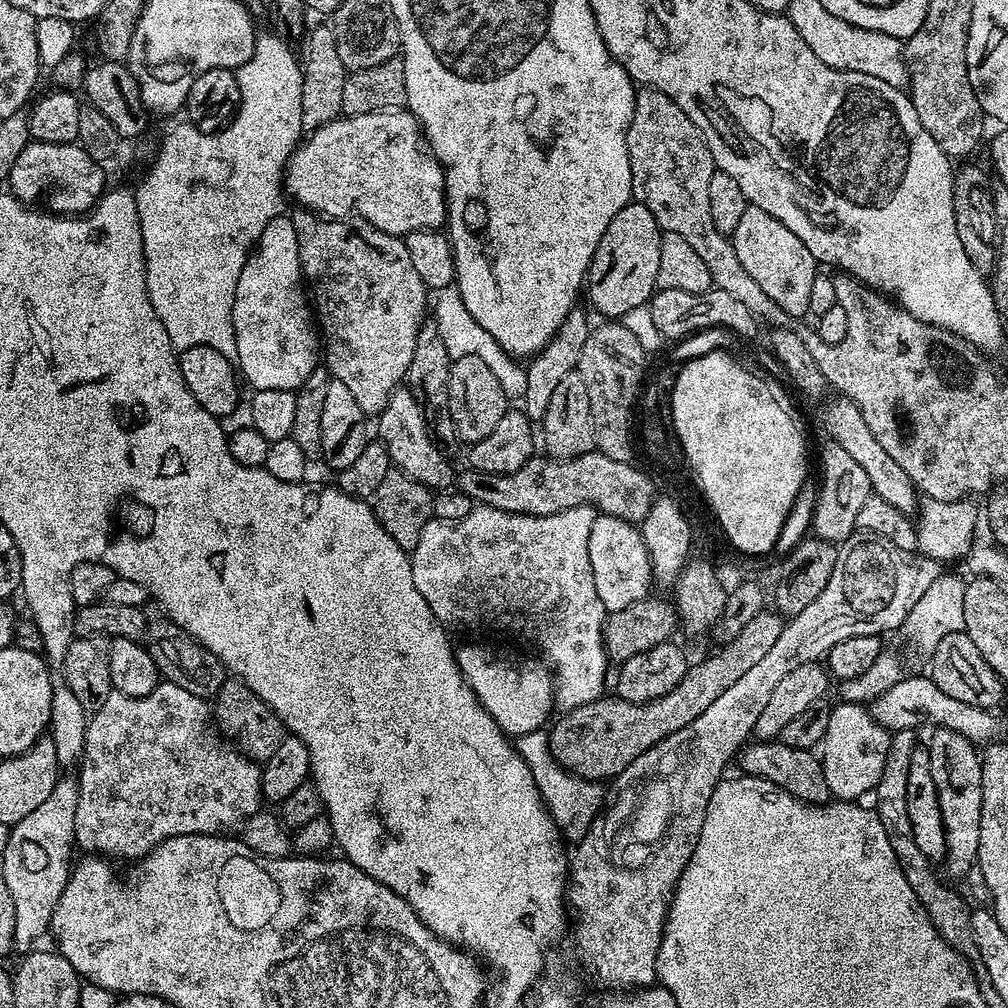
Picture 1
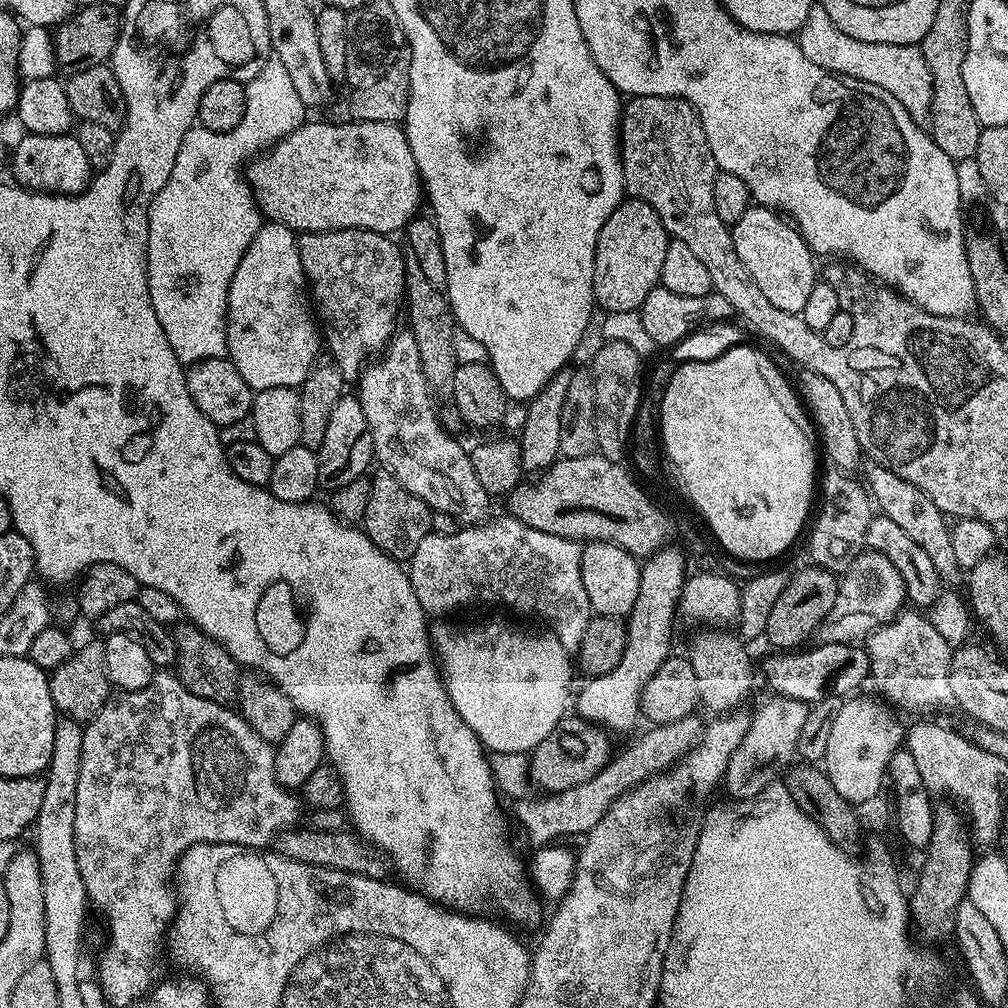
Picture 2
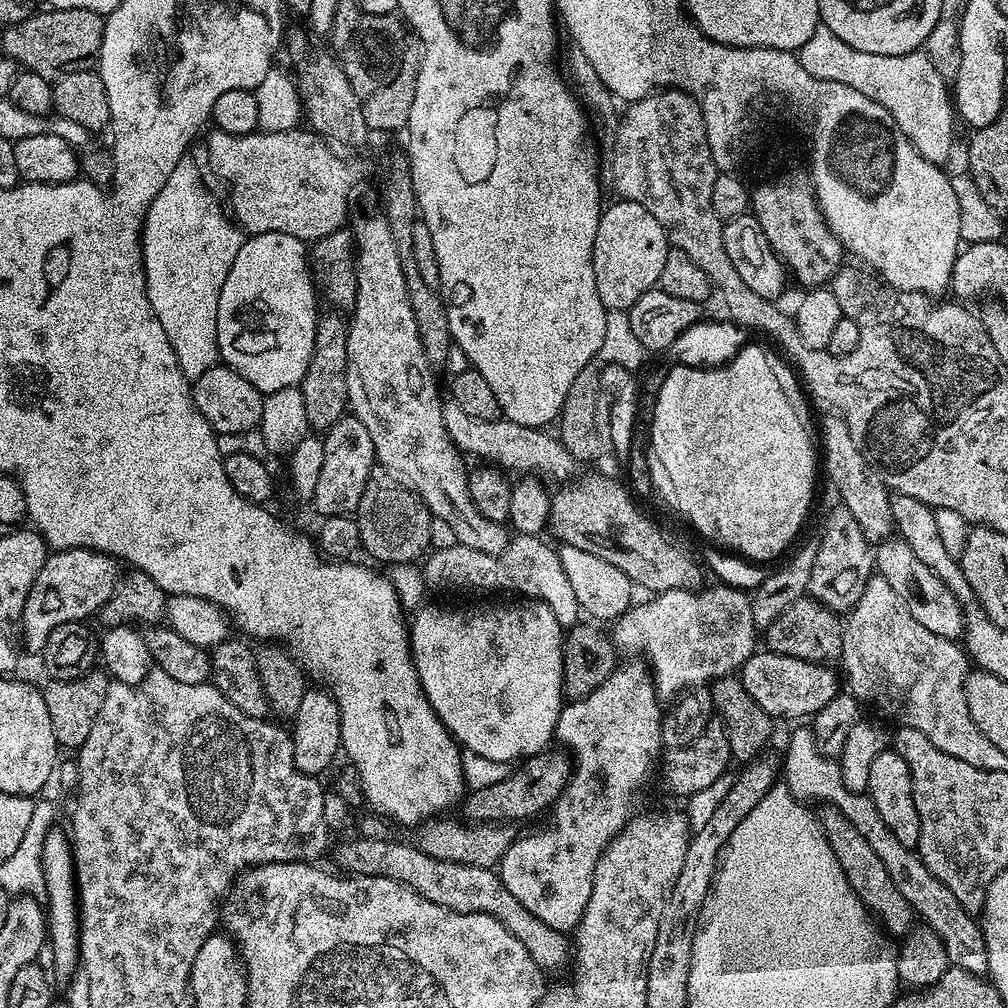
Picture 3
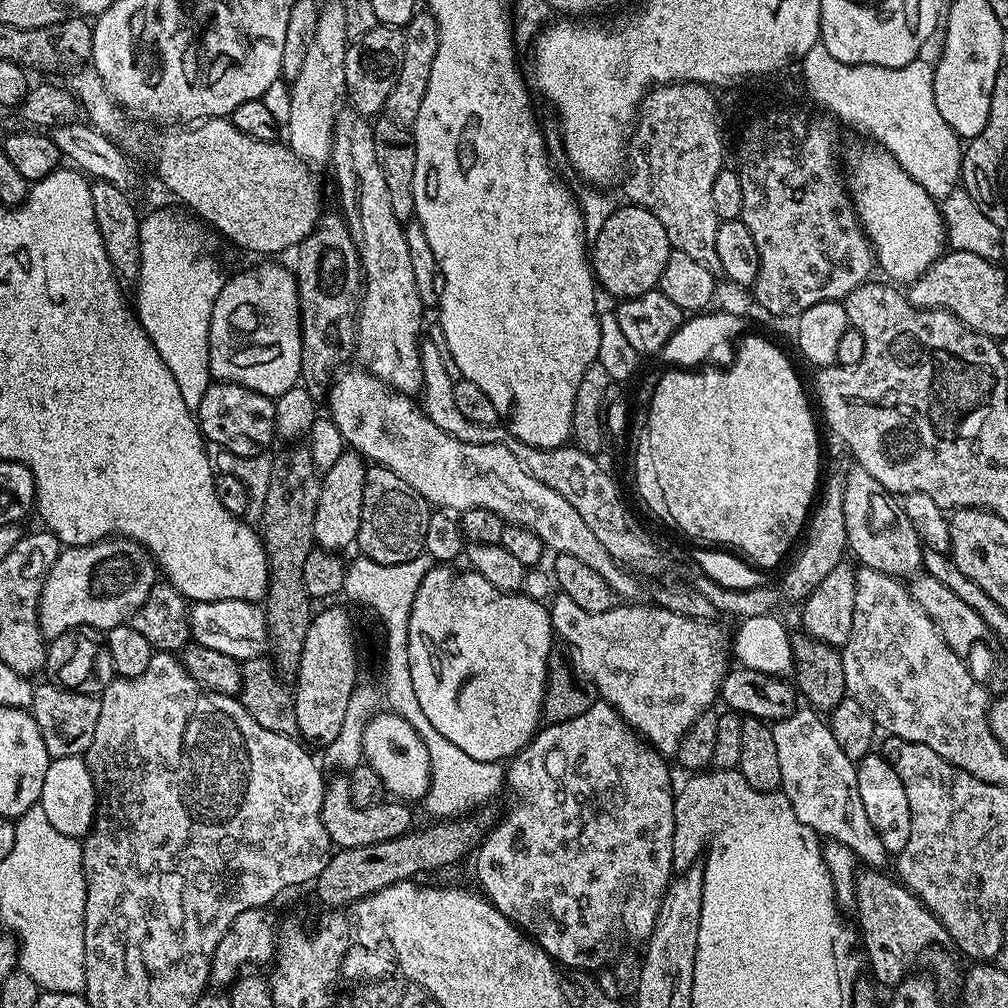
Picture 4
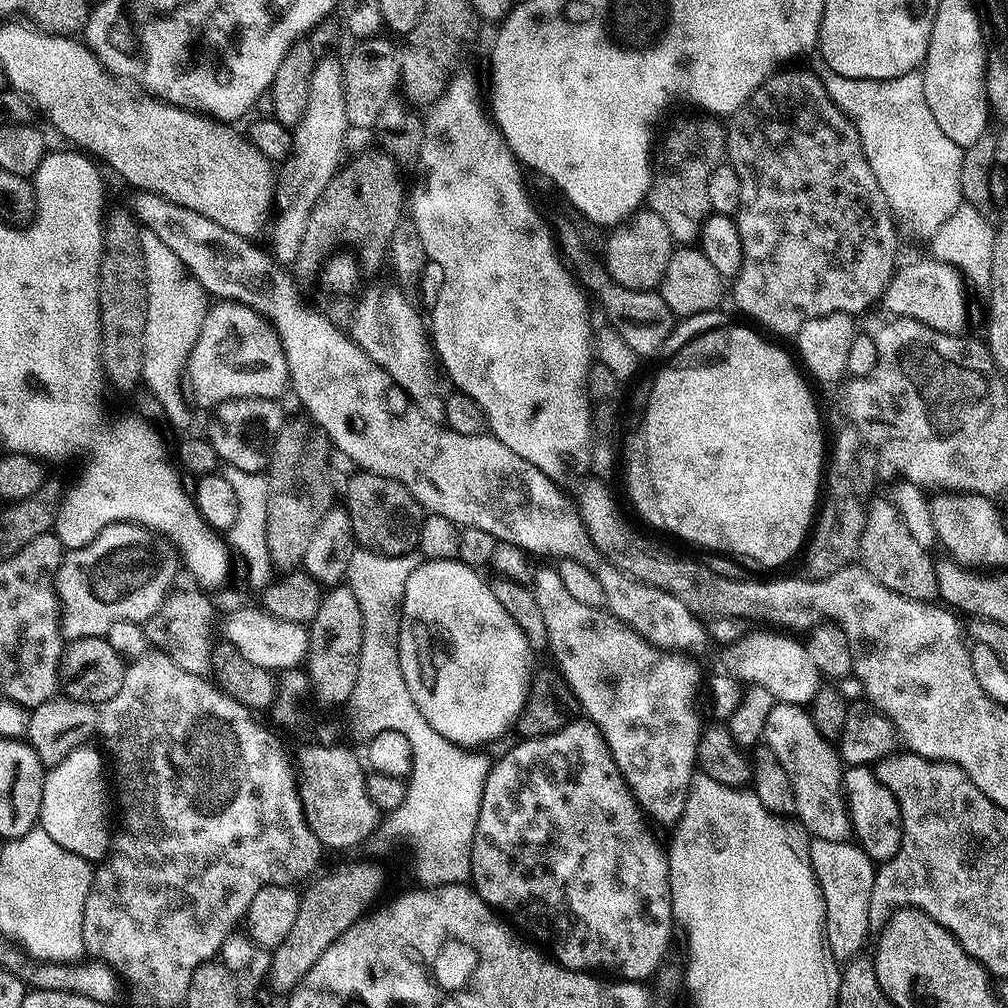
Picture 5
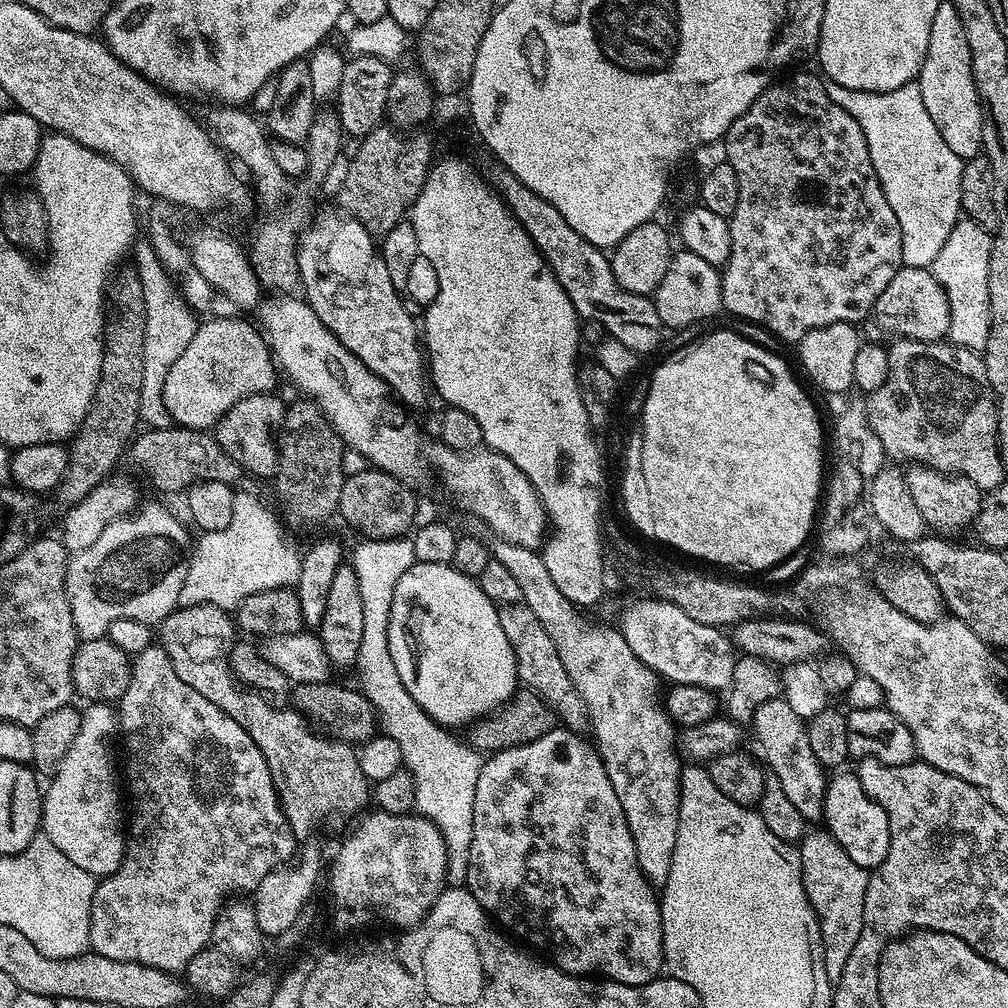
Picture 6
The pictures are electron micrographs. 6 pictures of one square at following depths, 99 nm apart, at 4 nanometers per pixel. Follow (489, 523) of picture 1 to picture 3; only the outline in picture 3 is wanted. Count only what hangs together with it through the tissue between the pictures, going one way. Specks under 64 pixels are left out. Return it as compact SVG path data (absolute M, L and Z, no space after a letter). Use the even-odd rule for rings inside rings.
M519 534L513 535L508 541L506 550L500 556L491 556L490 554L482 554L482 550L470 550L465 544L456 543L454 546L449 548L438 548L427 553L426 559L422 564L422 571L424 573L424 587L425 589L431 590L432 588L436 592L484 592L487 588L505 588L508 592L521 592L521 597L527 598L528 600L541 600L546 606L550 606L550 610L554 610L554 618L558 618L561 629L567 630L572 627L573 624L577 623L581 619L582 613L580 611L580 603L578 598L574 595L574 590L570 587L570 582L566 579L566 564L565 561L560 561L560 556L551 548L550 545L544 541L544 538L540 536L521 536Z

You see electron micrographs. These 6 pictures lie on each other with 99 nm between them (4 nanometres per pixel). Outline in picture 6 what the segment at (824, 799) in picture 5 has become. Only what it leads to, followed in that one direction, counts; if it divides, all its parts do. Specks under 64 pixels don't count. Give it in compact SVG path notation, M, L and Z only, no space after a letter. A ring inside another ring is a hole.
M783 698L767 700L758 706L752 715L751 731L756 731L756 740L764 751L763 763L771 775L782 782L782 790L786 790L786 798L802 814L805 822L819 821L824 814L824 786L826 769L814 758L814 750L810 750L810 738L805 721L794 712Z

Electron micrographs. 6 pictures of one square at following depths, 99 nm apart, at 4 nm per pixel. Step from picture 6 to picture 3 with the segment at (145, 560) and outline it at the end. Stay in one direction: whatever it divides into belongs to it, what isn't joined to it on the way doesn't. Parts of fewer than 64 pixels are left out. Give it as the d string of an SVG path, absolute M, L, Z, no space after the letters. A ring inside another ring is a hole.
M62 548L53 551L48 561L42 566L42 570L38 570L38 578L34 578L34 586L30 586L26 606L20 615L18 631L24 635L25 646L36 654L43 653L46 640L55 627L84 622L87 616L95 617L110 598L110 594L114 594L121 575L121 565L105 552L95 552L93 548Z

